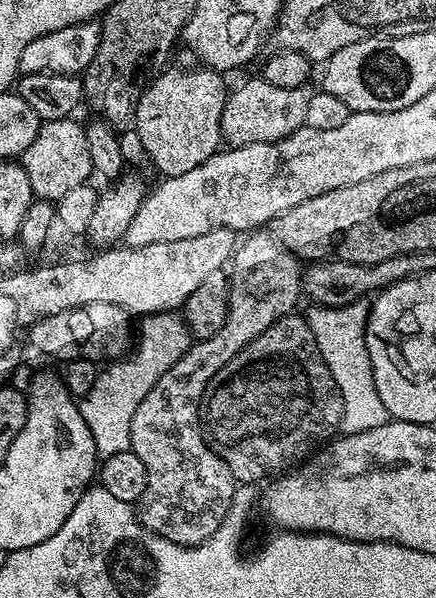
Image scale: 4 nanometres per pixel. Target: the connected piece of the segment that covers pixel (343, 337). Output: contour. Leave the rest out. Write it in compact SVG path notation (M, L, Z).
M367 298L355 299L353 303L347 303L341 307L313 306L312 312L307 312L306 318L310 329L316 338L318 349L330 369L330 373L336 376L338 389L344 393L344 408L342 409L342 421L340 431L345 435L362 433L366 429L374 429L378 425L389 422L390 416L386 405L382 405L382 397L378 397L378 389L374 385L374 373L370 365L370 357L364 340L364 330L368 324L368 308L370 306Z

